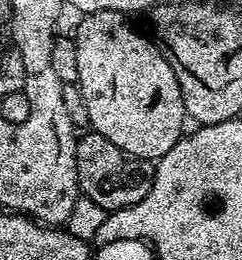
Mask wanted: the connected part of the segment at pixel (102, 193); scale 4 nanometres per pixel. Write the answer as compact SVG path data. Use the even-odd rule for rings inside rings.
M95 132L84 133L76 140L76 167L81 195L94 200L94 204L109 212L138 204L138 200L142 200L152 187L153 163L122 152L122 148L110 144L106 136Z

